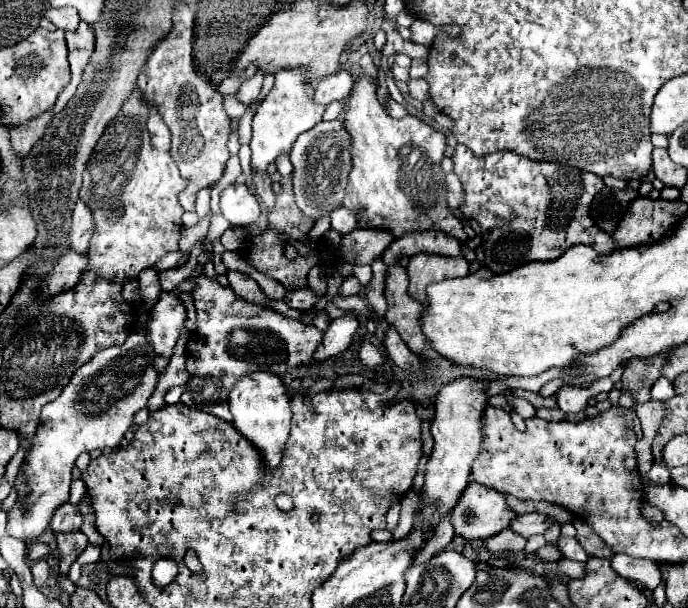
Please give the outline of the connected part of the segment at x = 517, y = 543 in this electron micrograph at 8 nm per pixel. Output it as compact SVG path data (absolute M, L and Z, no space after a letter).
M502 530L500 534L484 540L486 548L490 552L504 552L504 550L512 550L512 552L520 552L526 546L526 538L522 538L520 534L512 532L512 530Z

